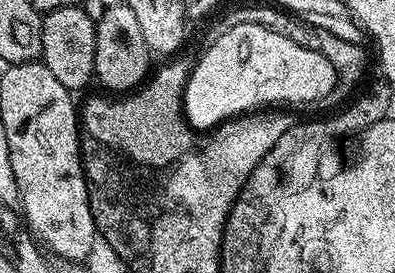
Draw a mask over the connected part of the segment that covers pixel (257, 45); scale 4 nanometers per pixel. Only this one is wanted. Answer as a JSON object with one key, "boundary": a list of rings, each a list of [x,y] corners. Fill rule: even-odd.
{"boundary":[[[241,23],[228,29],[228,33],[215,34],[213,38],[214,44],[199,57],[198,63],[196,59],[190,79],[186,82],[186,119],[195,131],[208,131],[211,127],[225,124],[237,116],[265,108],[267,105],[314,103],[325,95],[335,94],[338,78],[328,57],[312,49],[304,49],[304,45],[296,45],[296,41],[280,37],[280,33],[264,29],[264,25]]]}

